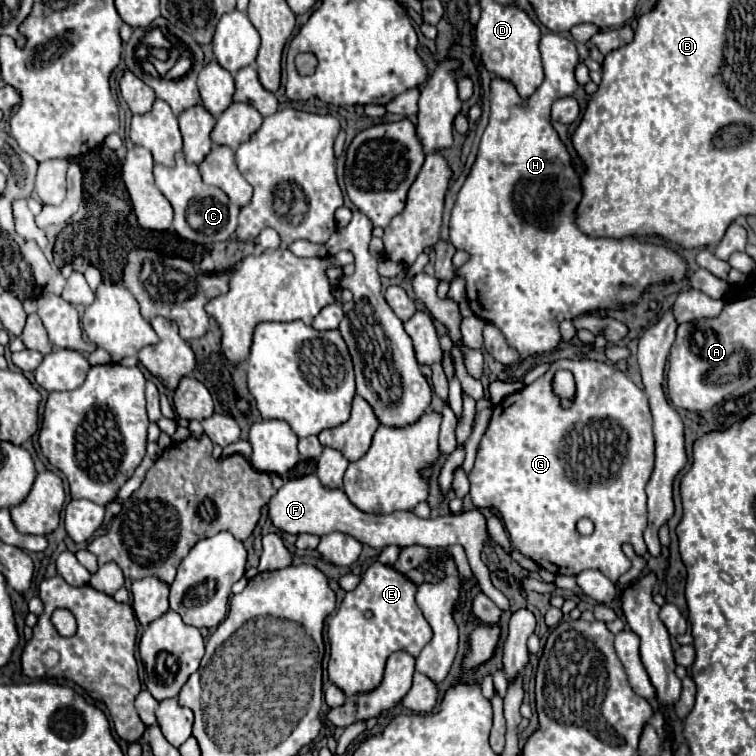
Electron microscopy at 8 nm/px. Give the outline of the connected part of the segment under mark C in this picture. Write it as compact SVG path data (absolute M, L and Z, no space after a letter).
M181 151L179 155L175 155L173 167L165 167L157 163L153 169L153 177L157 189L167 197L167 201L175 209L173 231L177 231L183 239L207 245L207 243L227 241L235 233L239 207L235 207L235 203L231 203L229 197L219 187L203 183L197 165L189 165Z

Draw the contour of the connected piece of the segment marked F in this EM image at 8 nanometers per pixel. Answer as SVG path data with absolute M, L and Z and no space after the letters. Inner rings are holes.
M305 475L299 479L287 481L273 497L269 503L269 517L273 525L285 533L313 533L313 535L327 535L333 531L347 533L361 543L373 547L373 549L383 549L387 545L399 545L399 547L409 547L409 545L423 545L423 547L449 547L459 543L469 559L471 569L477 573L477 583L479 589L501 609L509 611L507 597L491 585L489 579L489 569L481 561L481 549L489 539L485 517L473 509L473 511L463 511L461 515L447 515L447 517L437 517L437 519L421 519L411 511L393 511L391 515L375 515L375 513L365 513L357 509L349 497L345 495L343 489L331 491L329 487L323 487L317 475Z

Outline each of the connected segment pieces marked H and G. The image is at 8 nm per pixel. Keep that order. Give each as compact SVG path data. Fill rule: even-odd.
M557 33L543 35L539 49L543 55L545 81L531 97L523 99L511 81L493 77L489 87L489 123L481 137L477 161L457 195L449 221L449 241L455 249L469 253L469 261L455 269L455 277L465 281L471 311L479 319L499 327L509 347L519 353L521 363L531 355L555 351L559 345L561 321L599 309L625 309L641 299L649 285L681 281L687 277L689 269L687 261L667 245L641 243L635 237L595 239L575 225L577 207L583 197L581 175L573 167L573 157L565 143L553 129L549 113L555 99L569 97L579 87L575 81L579 53L569 39L559 37Z
M559 359L559 361L553 361L547 369L545 375L541 375L537 381L533 381L531 385L523 387L521 391L505 397L501 403L497 403L493 407L493 417L491 417L491 423L479 443L479 451L477 451L477 459L475 459L475 465L469 473L469 481L471 481L471 501L477 509L483 509L483 507L489 507L493 511L499 513L507 533L509 533L509 539L511 539L511 545L521 551L525 557L533 559L537 565L541 565L543 569L555 573L555 575L577 575L579 571L583 569L599 569L603 571L603 575L607 575L613 583L617 583L617 579L631 567L631 561L627 559L627 555L623 553L623 543L631 543L635 553L637 555L645 555L647 553L647 547L645 547L645 541L643 541L643 531L647 527L647 497L645 497L645 485L651 477L651 471L653 471L653 449L655 449L655 441L653 441L653 431L651 431L651 413L649 413L649 403L647 403L647 395L643 389L639 389L623 371L615 369L613 365L609 363L601 363L601 361L593 361L593 359L577 359L577 361L571 361L571 359ZM557 369L569 369L573 375L575 375L575 385L577 385L577 395L575 395L575 401L573 401L573 407L569 409L563 409L557 395L553 393L553 387L551 387L551 379L555 375ZM583 517L589 517L593 523L595 523L595 533L591 537L583 537L579 535L575 523Z

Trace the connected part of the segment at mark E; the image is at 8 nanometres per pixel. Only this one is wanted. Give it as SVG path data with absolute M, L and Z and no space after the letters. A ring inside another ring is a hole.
M373 563L365 575L363 581L359 583L357 589L349 591L339 605L337 613L329 621L329 643L331 643L331 659L329 659L329 679L345 693L345 695L355 695L355 693L365 693L375 689L381 683L385 663L391 653L395 651L407 651L414 657L417 657L423 647L431 639L433 631L429 623L425 621L421 609L415 603L415 591L417 585L407 579L403 573L395 571L393 567L387 567L383 563ZM365 611L371 611L373 617L365 617Z

